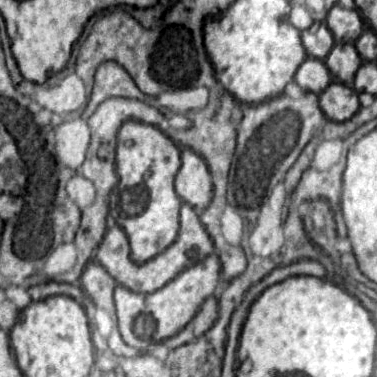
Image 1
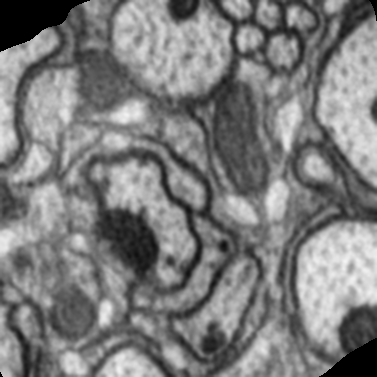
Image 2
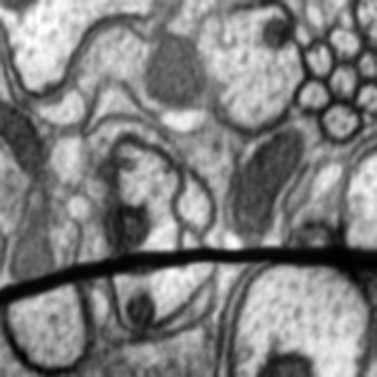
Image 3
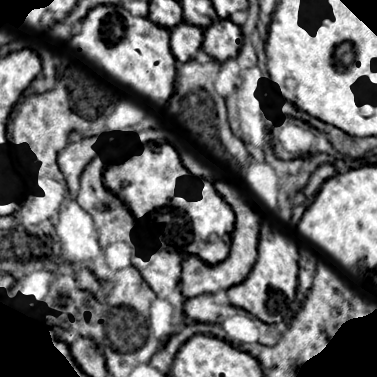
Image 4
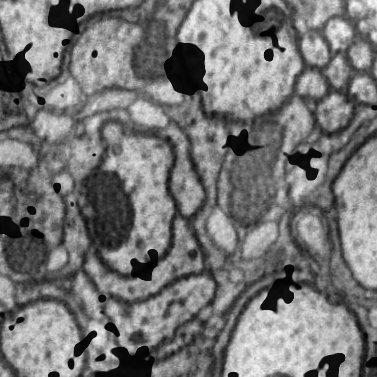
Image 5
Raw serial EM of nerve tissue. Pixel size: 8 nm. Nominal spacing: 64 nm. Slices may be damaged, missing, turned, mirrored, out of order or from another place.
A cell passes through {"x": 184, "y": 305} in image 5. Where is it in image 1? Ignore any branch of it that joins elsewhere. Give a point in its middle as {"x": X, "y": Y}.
{"x": 147, "y": 319}

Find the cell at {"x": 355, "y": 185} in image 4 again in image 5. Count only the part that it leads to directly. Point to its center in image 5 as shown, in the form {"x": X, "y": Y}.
{"x": 291, "y": 346}

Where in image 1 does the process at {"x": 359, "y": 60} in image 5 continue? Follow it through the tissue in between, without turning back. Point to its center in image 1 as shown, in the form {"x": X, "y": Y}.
{"x": 369, "y": 45}

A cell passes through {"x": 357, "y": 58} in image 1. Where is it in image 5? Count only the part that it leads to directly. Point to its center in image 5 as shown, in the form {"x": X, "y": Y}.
{"x": 340, "y": 73}

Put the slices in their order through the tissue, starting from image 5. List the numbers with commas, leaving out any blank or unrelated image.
5, 2, 4, 3, 1

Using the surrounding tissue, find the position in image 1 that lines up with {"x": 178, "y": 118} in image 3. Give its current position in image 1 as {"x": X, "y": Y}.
{"x": 176, "y": 97}

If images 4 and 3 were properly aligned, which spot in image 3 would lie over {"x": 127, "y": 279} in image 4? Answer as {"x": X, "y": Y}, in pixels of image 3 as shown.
{"x": 64, "y": 229}

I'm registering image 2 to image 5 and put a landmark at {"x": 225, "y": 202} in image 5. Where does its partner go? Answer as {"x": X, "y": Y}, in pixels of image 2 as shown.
{"x": 227, "y": 184}

